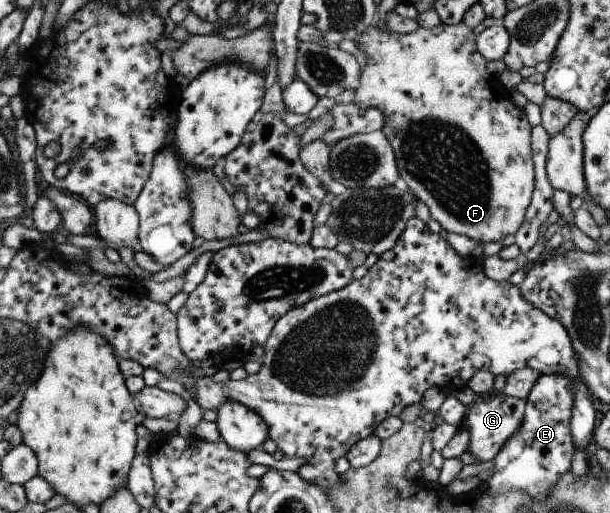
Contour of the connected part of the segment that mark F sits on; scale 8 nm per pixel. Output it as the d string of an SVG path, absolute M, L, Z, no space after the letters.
M463 21L451 25L442 23L434 29L420 27L412 33L398 33L390 29L381 31L376 24L373 24L355 42L359 51L366 55L366 65L364 65L360 85L356 88L356 97L353 102L364 111L373 107L380 109L386 115L386 123L382 131L395 148L400 177L406 181L410 190L414 191L417 197L431 209L433 219L450 233L466 235L474 241L485 244L504 241L508 235L514 235L518 227L522 225L526 207L530 203L530 193L532 193L532 147L530 147L530 125L526 121L526 115L522 109L512 105L509 89L502 86L497 76L488 69L489 61L478 51L478 34L479 31L468 27Z

